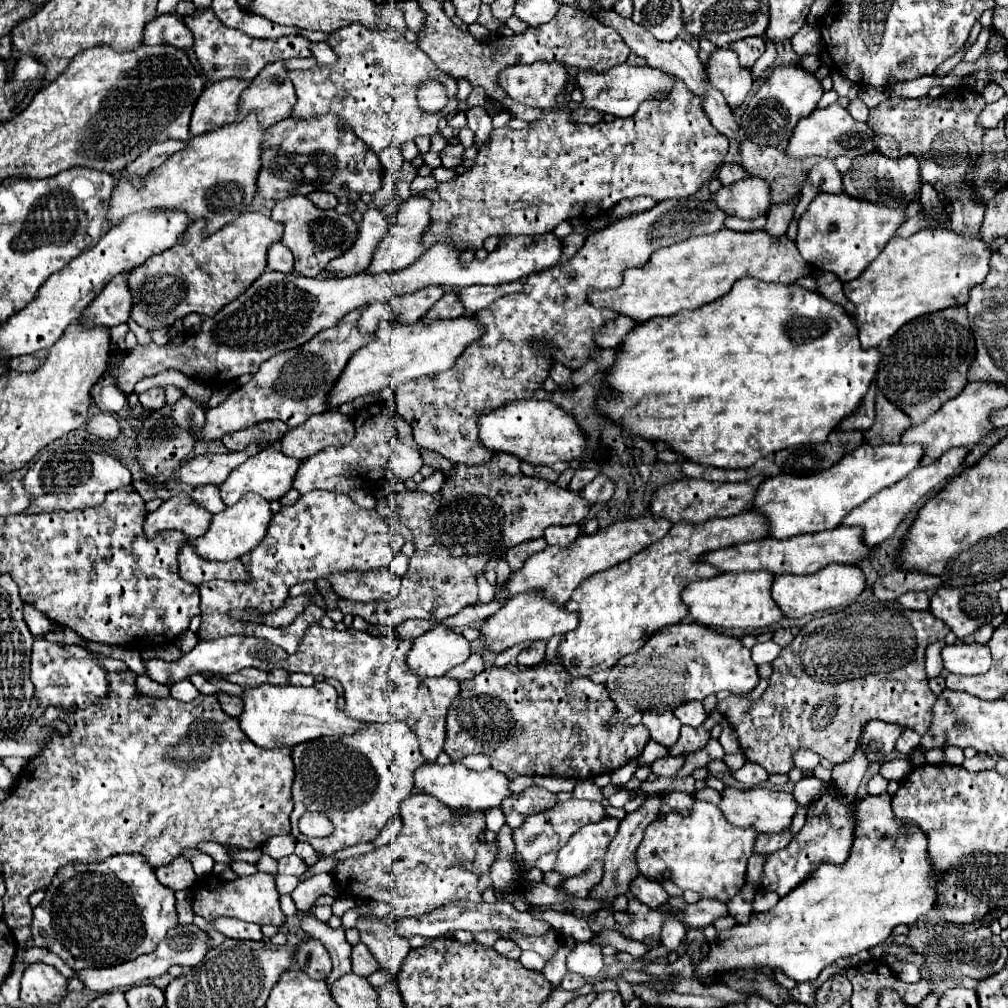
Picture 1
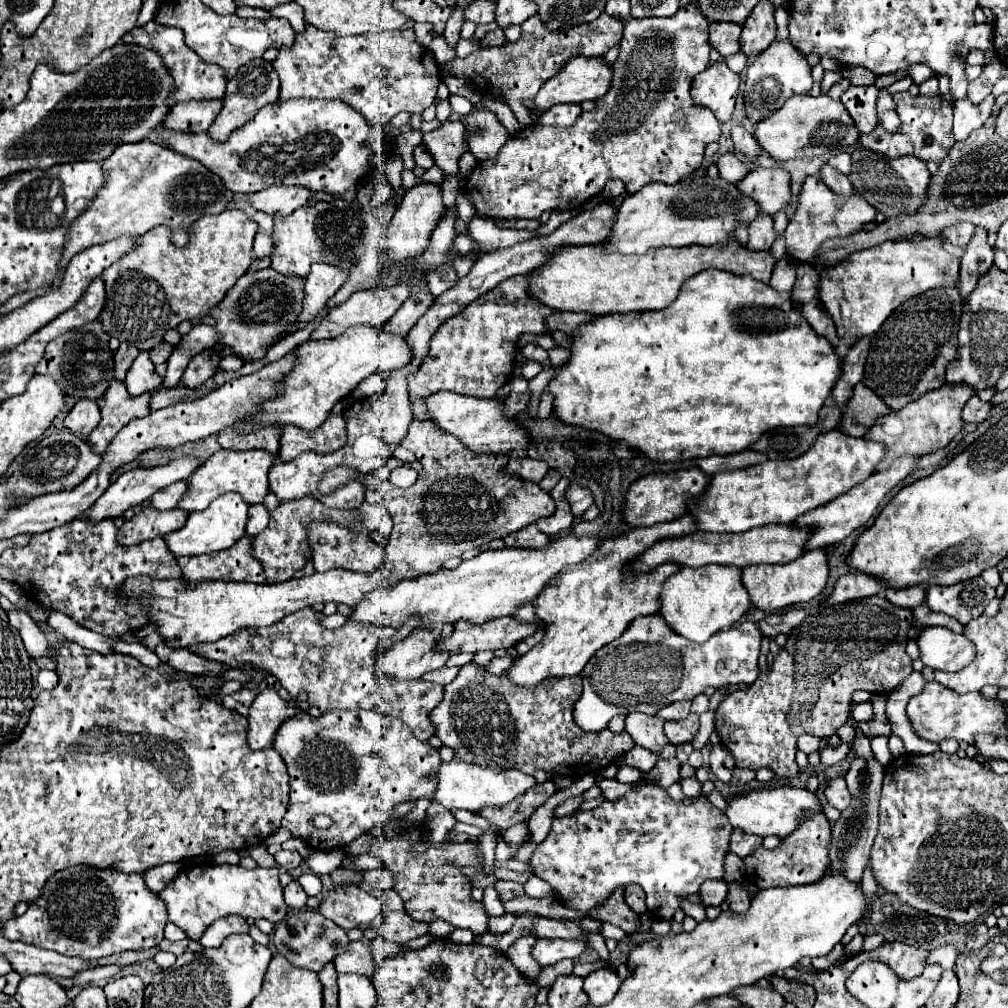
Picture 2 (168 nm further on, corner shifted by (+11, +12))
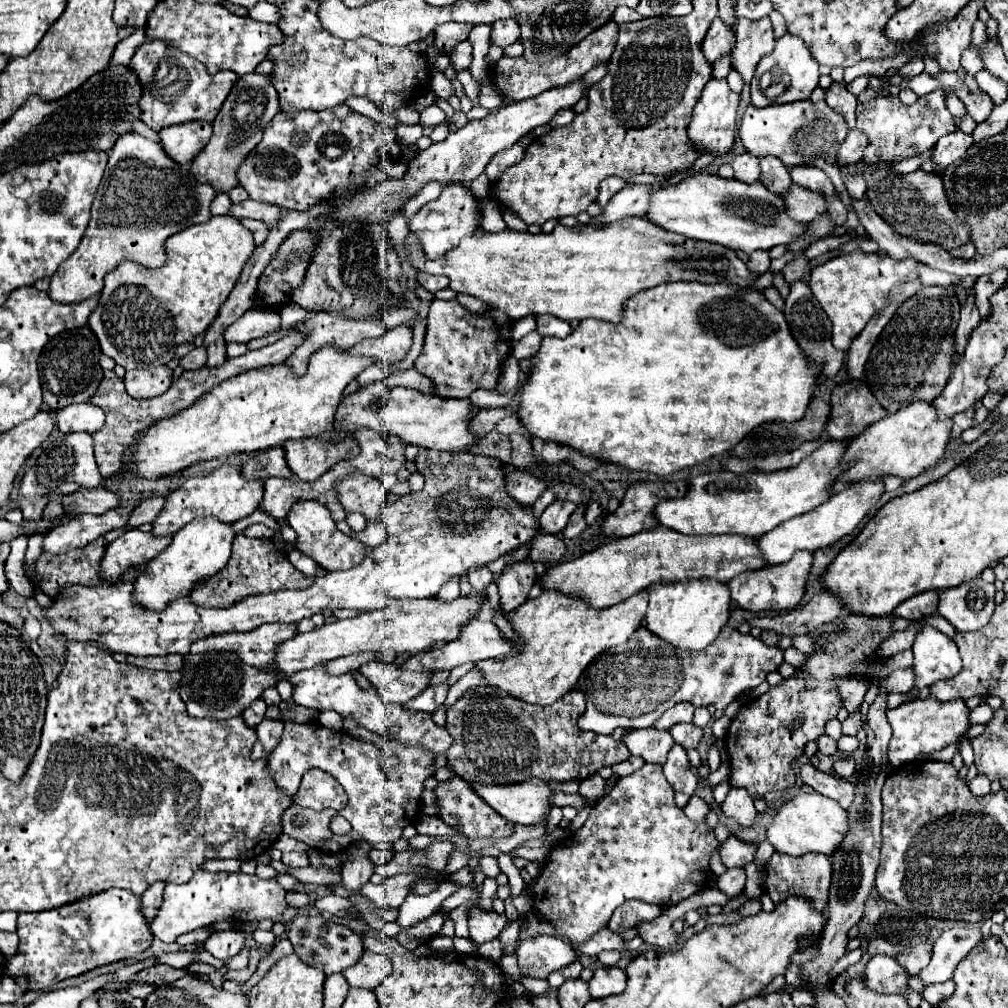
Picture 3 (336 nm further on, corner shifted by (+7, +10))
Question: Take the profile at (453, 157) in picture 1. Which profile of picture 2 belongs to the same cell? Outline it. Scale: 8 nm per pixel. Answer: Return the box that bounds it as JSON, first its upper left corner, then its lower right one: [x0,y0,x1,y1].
[422,121,468,190]

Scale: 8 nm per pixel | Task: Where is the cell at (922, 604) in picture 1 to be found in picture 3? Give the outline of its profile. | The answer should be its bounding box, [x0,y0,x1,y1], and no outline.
[895,592,937,620]

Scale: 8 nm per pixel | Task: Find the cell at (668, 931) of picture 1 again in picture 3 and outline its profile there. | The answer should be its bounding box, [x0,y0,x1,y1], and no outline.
[529,744,717,954]

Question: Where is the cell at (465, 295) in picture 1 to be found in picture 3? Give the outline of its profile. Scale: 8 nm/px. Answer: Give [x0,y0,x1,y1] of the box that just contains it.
[417,274,449,292]

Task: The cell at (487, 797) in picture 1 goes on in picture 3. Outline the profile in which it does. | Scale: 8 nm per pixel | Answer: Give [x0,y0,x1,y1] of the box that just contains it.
[473,780,553,824]

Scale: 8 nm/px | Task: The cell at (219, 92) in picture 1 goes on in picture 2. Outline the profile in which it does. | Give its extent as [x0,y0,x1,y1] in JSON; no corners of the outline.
[163,98,223,132]

